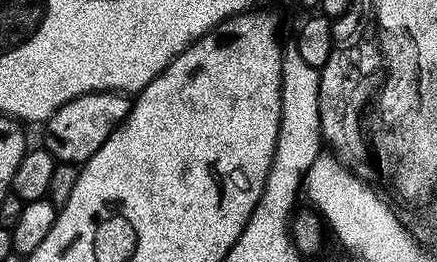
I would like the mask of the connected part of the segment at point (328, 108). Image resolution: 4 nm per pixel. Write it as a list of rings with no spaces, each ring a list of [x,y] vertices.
[[[349,43],[346,47],[334,46],[331,57],[327,57],[319,70],[319,125],[324,146],[336,152],[346,167],[361,169],[357,167],[371,159],[367,135],[361,132],[361,106],[368,95],[376,96],[379,90],[383,79],[382,60],[373,56],[367,44]]]

